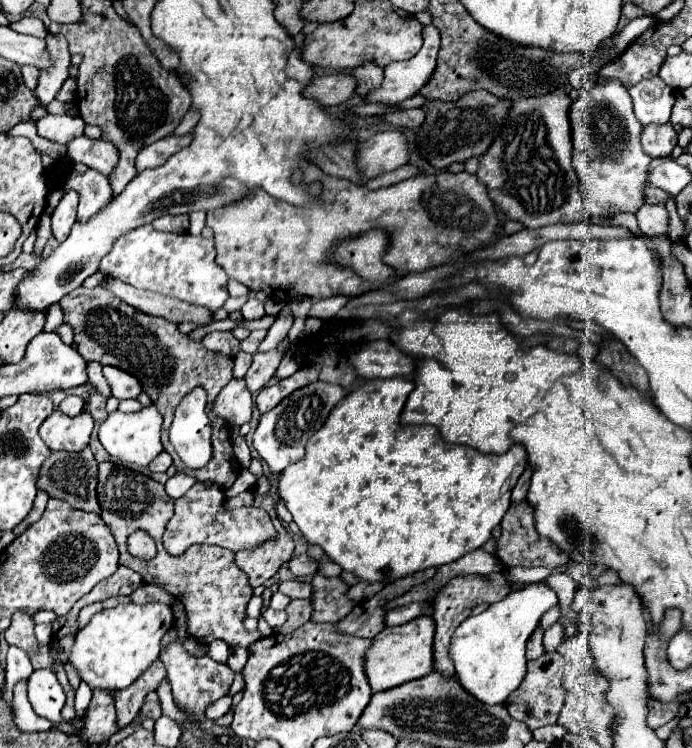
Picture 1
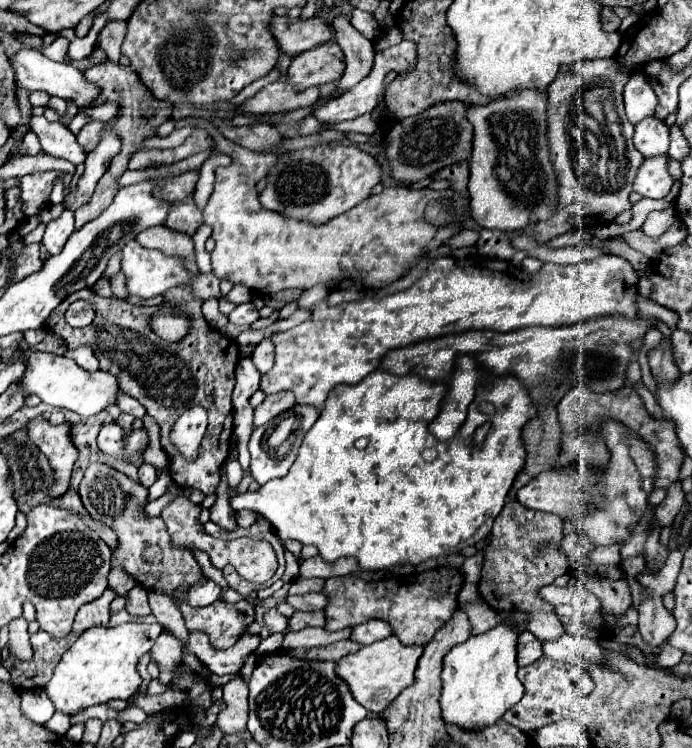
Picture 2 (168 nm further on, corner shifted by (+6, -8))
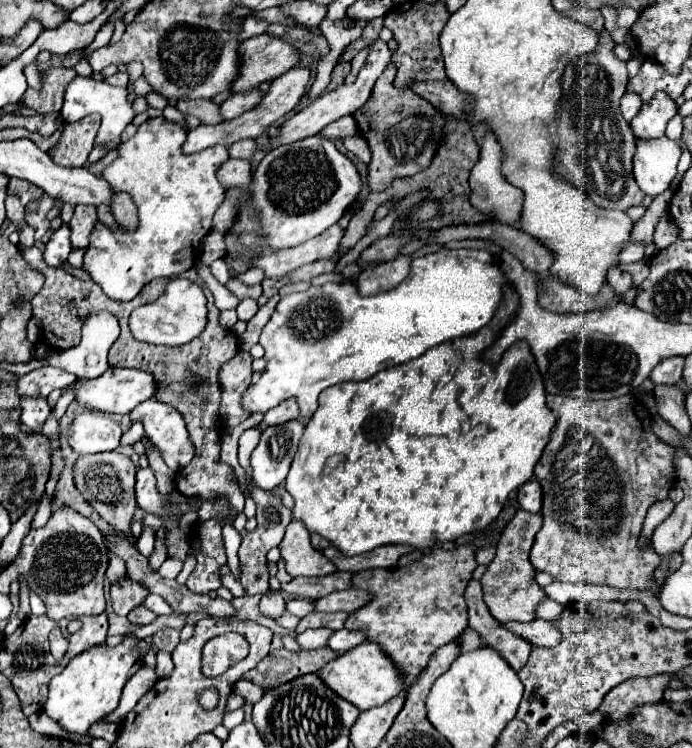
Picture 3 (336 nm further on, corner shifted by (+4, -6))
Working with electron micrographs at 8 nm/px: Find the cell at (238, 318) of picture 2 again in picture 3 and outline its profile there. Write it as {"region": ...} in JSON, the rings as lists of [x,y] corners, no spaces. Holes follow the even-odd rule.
{"region":[[[243,298],[235,310],[237,310],[239,320],[249,322],[249,320],[251,320],[251,318],[257,314],[259,306],[257,306],[257,300],[253,300],[253,298]]]}

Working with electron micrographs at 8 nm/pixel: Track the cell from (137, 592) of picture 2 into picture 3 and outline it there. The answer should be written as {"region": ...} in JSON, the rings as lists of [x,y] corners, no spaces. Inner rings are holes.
{"region":[[[139,606],[137,610],[132,610],[127,615],[127,618],[131,623],[143,626],[143,624],[151,624],[157,618],[157,614],[147,610],[145,606]]]}

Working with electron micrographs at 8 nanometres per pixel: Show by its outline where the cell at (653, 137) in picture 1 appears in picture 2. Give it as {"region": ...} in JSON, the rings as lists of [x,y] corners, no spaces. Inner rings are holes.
{"region":[[[651,116],[649,120],[643,120],[635,126],[633,142],[635,142],[635,148],[645,158],[667,154],[667,150],[669,150],[669,128],[661,120]]]}

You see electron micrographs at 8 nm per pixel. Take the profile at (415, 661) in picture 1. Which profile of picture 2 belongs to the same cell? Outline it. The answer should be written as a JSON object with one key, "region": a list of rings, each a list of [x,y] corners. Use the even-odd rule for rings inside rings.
{"region":[[[389,636],[369,646],[361,646],[355,654],[345,656],[343,660],[337,662],[335,672],[343,676],[343,680],[347,680],[353,698],[369,712],[377,714],[383,712],[383,708],[387,708],[401,694],[401,690],[415,682],[413,672],[421,652],[423,652],[421,646],[405,646],[397,636]]]}

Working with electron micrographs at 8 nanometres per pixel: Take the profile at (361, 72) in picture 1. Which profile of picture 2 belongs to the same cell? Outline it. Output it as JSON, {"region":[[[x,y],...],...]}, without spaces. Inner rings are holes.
{"region":[[[345,14],[335,16],[333,28],[337,32],[335,40],[345,52],[345,66],[347,66],[345,74],[337,80],[335,88],[347,92],[355,84],[359,84],[359,80],[367,78],[367,72],[371,72],[371,64],[375,60],[375,50],[373,42],[367,40],[361,32],[357,32]]]}

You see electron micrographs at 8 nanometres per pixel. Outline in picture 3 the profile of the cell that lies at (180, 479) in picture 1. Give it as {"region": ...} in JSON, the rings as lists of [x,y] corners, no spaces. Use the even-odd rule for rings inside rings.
{"region":[[[145,528],[139,542],[137,542],[137,550],[143,554],[143,556],[151,556],[153,552],[153,542],[155,542],[155,532],[151,528]]]}

